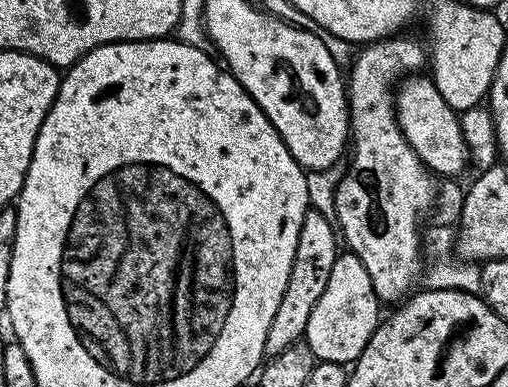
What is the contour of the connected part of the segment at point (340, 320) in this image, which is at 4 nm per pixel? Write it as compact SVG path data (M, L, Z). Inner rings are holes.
M340 253L336 265L332 265L332 274L328 276L328 286L320 293L312 317L308 317L308 329L304 341L312 349L315 360L324 363L353 364L374 335L380 322L378 315L380 301L372 289L372 277L360 261L360 257L349 253Z

